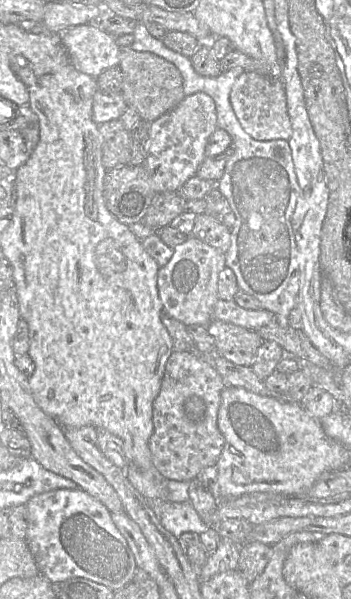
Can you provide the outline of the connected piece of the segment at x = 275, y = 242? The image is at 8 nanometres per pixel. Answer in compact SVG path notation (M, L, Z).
M137 22L132 34L132 49L154 53L179 69L185 96L203 92L214 100L217 126L232 138L232 155L216 185L236 216L231 229L231 246L226 253L226 266L234 272L241 291L258 299L262 309L271 311L280 320L286 321L296 307L300 290L298 248L292 228L292 216L300 186L289 142L282 139L258 141L242 128L230 103L230 91L236 79L245 72L244 68L234 67L217 77L202 76L194 70L189 57L169 49L162 39L153 37L147 24Z

